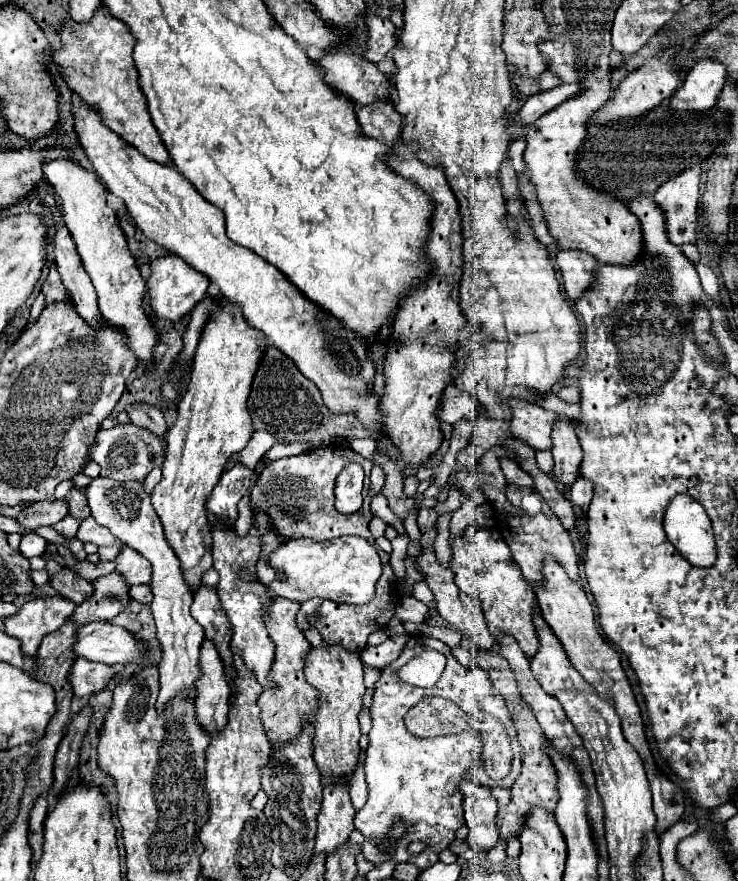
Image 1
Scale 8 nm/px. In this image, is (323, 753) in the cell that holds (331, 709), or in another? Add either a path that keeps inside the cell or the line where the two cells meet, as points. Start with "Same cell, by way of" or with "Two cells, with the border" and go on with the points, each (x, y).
Same cell, by way of (327, 753)

